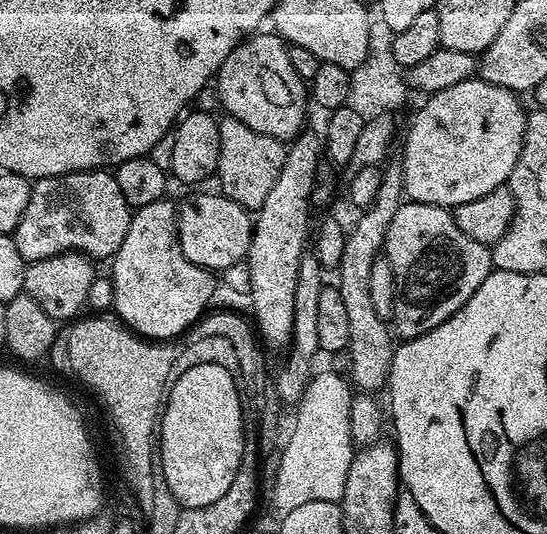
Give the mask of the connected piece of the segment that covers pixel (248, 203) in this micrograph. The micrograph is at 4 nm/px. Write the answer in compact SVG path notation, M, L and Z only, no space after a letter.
M223 115L218 120L220 130L220 162L216 173L217 187L221 195L227 196L241 208L257 210L261 208L264 198L268 198L280 170L284 166L287 145L268 134L260 134L235 116Z

